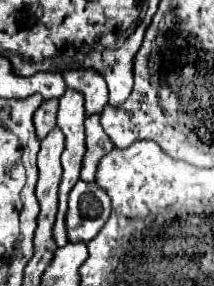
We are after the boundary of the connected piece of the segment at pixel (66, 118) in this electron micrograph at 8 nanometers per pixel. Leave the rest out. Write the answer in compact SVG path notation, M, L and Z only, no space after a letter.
M68 89L64 97L60 99L58 107L58 127L66 137L66 149L62 153L62 167L64 175L60 181L60 203L58 203L58 215L54 223L54 241L58 247L66 245L66 209L68 209L68 193L76 185L80 167L82 167L82 157L86 153L86 143L84 143L84 97L78 91Z

